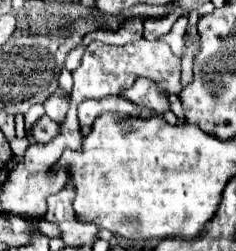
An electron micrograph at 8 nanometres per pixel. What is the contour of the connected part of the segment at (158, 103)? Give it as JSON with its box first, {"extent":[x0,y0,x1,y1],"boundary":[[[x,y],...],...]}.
{"extent":[122,78,168,114],"boundary":[[[138,78],[132,88],[122,92],[122,98],[126,98],[128,102],[132,102],[140,108],[154,110],[158,114],[168,112],[168,100],[164,98],[164,92],[158,90],[156,84],[152,84],[150,80],[144,80],[144,78]]]}

